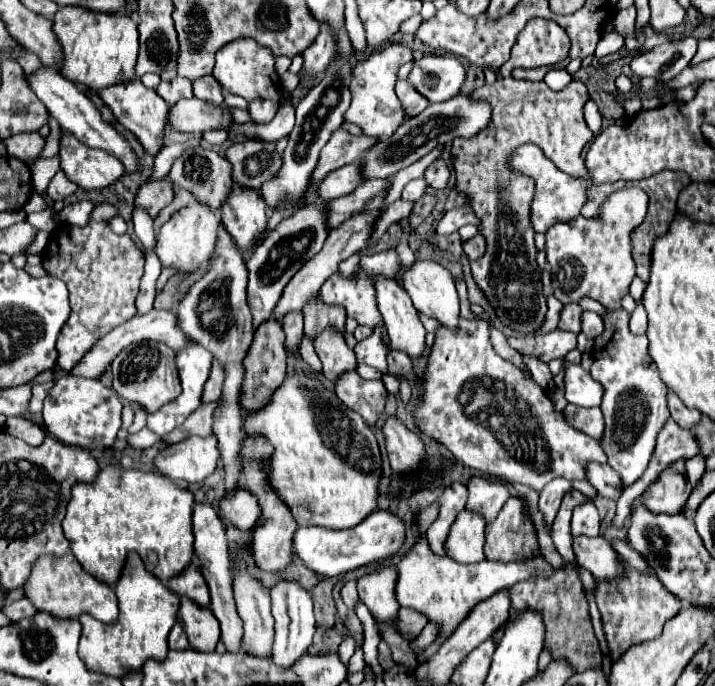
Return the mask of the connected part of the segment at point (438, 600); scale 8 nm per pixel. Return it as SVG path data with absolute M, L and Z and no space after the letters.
M434 502L428 509L420 510L416 522L420 535L416 538L416 544L410 552L404 554L404 558L398 562L398 580L396 580L396 600L402 608L414 608L422 614L426 614L430 620L438 622L442 626L442 636L450 636L452 630L464 620L464 616L470 612L472 606L476 606L480 600L486 600L500 588L514 586L522 580L530 578L550 578L554 574L554 568L544 560L524 560L524 562L492 562L482 560L478 564L458 564L448 556L438 556L430 550L426 531L438 515L438 503Z

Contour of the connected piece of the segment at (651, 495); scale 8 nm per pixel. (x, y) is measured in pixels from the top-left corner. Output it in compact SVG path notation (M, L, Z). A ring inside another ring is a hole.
M678 460L670 464L656 482L650 484L648 492L644 492L636 502L646 504L652 512L680 512L686 506L686 500L692 492L692 486L686 478L686 460Z

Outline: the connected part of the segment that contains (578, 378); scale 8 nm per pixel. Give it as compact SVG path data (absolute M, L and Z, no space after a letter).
M564 362L564 396L570 404L576 406L598 406L602 400L604 388L592 380L590 372L584 370L580 364L566 364Z

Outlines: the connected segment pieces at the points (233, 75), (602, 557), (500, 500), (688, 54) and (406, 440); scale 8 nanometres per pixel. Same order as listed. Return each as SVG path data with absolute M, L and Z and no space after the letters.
M234 40L216 52L216 66L214 76L222 84L222 88L230 94L238 94L248 102L256 98L268 98L278 102L280 100L280 78L274 70L274 56L268 48L260 48L254 40Z
M572 536L572 550L576 554L576 562L590 570L596 580L614 580L614 576L624 574L620 556L604 536Z
M472 476L468 480L468 506L474 512L484 514L486 522L492 522L496 518L496 512L504 506L504 502L510 498L508 484L494 476Z
M686 36L682 40L660 44L654 50L636 56L630 68L640 78L652 76L658 80L672 80L672 76L678 76L688 66L696 50L698 50L698 40L694 36Z
M386 416L382 432L390 466L396 472L408 472L408 468L418 468L422 464L426 452L420 436L408 430L396 416Z

